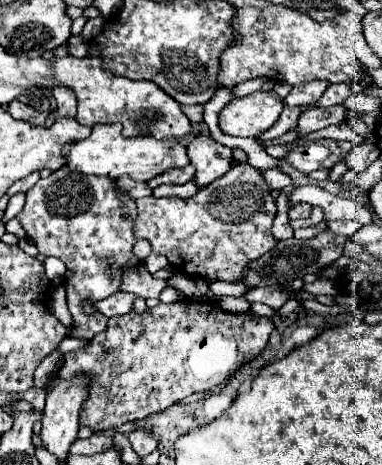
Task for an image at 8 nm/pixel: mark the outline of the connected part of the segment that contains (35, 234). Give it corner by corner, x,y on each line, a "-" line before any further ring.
60,167
50,173
50,177
40,179
26,193
26,205
18,215
26,235
34,241
39,253
58,257
68,269
74,271
74,275
66,279
68,307
74,317
70,337
92,339
106,329
108,319
98,311
94,315
86,315
82,311
82,301
98,301
116,293
120,289
122,269
138,263
132,253
136,243
132,233
134,217
134,201
118,191
116,181
102,179
98,175
82,175
80,171
70,171
68,167

